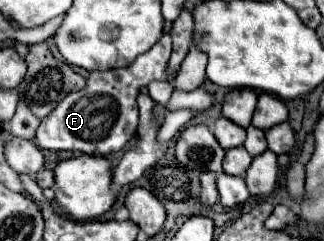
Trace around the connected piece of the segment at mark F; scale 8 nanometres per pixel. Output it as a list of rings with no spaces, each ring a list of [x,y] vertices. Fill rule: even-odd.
[[[163,34],[159,42],[141,54],[131,66],[91,72],[87,86],[69,94],[49,116],[45,116],[37,128],[35,144],[47,150],[71,150],[93,156],[107,156],[121,150],[135,136],[139,124],[137,96],[143,86],[153,80],[167,80],[165,68],[171,54],[171,36]]]

